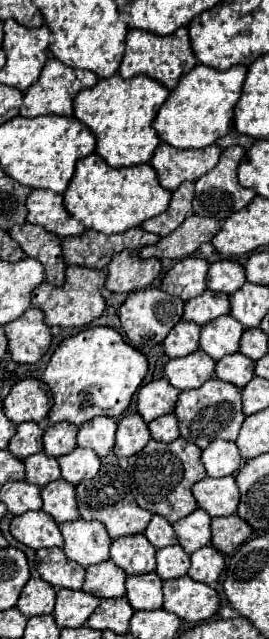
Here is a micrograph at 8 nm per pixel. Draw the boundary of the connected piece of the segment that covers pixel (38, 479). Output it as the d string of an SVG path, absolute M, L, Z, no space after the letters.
M45 453L31 455L23 463L25 463L25 471L27 471L25 473L25 481L31 481L33 485L45 487L47 483L51 483L51 481L55 481L55 479L61 477L59 461L55 457L45 455Z

